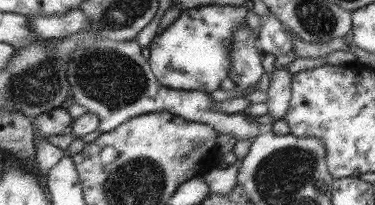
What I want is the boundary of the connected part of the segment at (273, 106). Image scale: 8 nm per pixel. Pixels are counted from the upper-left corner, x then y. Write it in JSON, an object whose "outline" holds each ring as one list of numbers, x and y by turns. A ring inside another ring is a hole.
{"outline":[[290,66,286,68,274,68,270,74,270,84,268,84,268,114,272,118,272,124,282,120,292,98,292,76,290,76]]}

